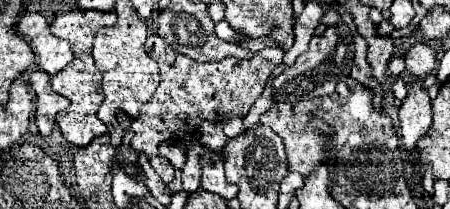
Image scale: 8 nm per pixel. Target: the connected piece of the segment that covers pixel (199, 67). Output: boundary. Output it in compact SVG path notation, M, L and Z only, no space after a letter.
M160 36L150 38L148 52L160 66L162 82L152 100L140 108L140 116L132 122L132 148L148 154L150 158L158 156L158 144L162 140L176 140L188 132L194 132L202 120L226 124L234 118L246 118L246 112L264 92L272 70L282 64L284 56L284 50L276 46L254 52L250 60L238 60L230 56L220 62L196 62L174 52L166 40L160 42L156 38Z

